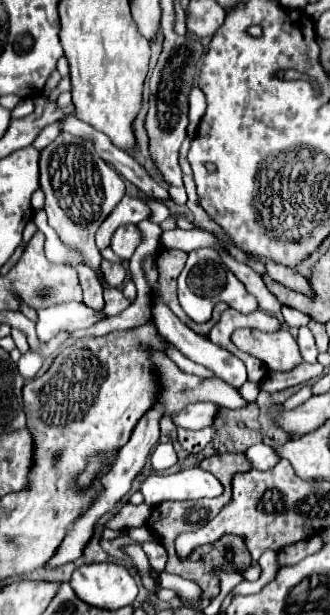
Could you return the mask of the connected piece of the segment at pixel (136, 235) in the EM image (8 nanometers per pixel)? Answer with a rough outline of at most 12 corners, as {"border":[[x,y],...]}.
{"border":[[138,225],[118,227],[110,247],[120,259],[134,255],[142,235]]}

